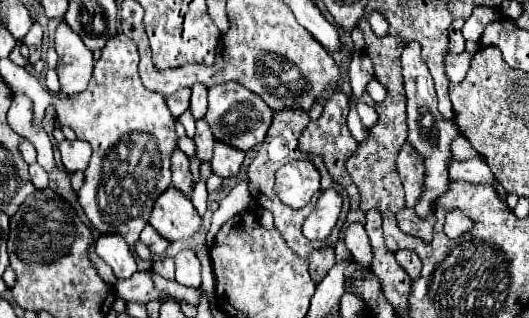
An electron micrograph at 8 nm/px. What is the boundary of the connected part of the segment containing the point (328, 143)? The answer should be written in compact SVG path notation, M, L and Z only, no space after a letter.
M333 91L329 95L329 99L325 101L325 109L323 109L323 115L309 123L305 127L305 131L301 133L301 139L299 139L299 151L303 153L311 153L311 155L321 155L323 161L325 161L325 167L329 171L329 175L333 177L335 183L339 183L347 195L349 195L349 201L351 201L351 209L357 211L359 209L359 191L357 191L357 185L349 179L349 173L345 169L345 161L355 153L357 149L357 141L353 139L353 135L349 133L347 129L347 113L349 113L349 97L343 93L343 91Z

